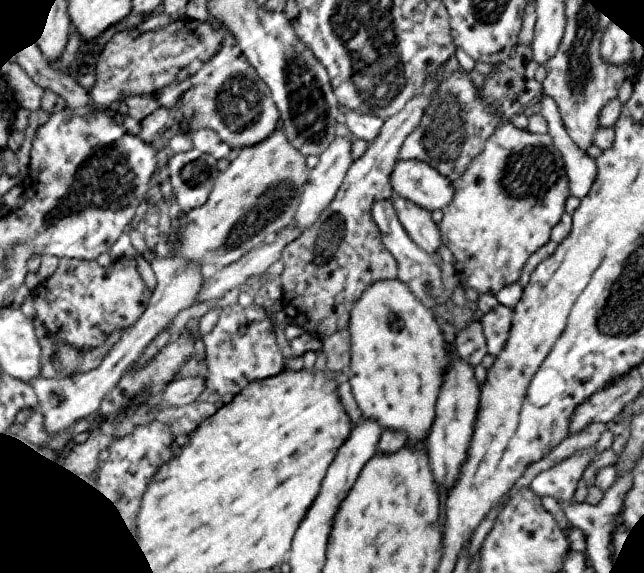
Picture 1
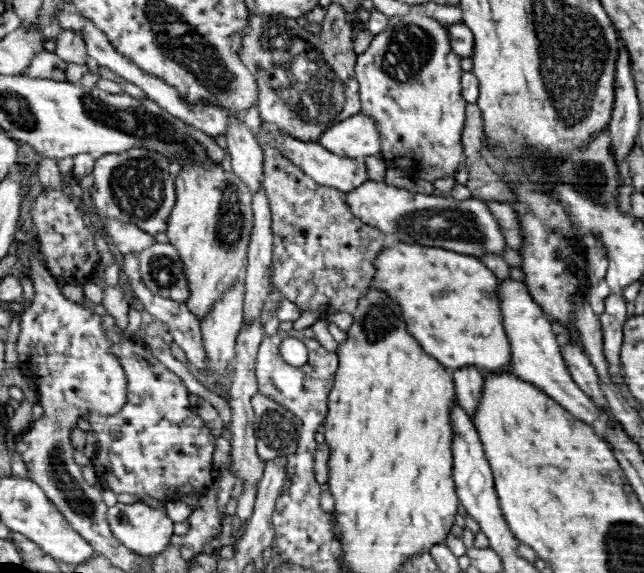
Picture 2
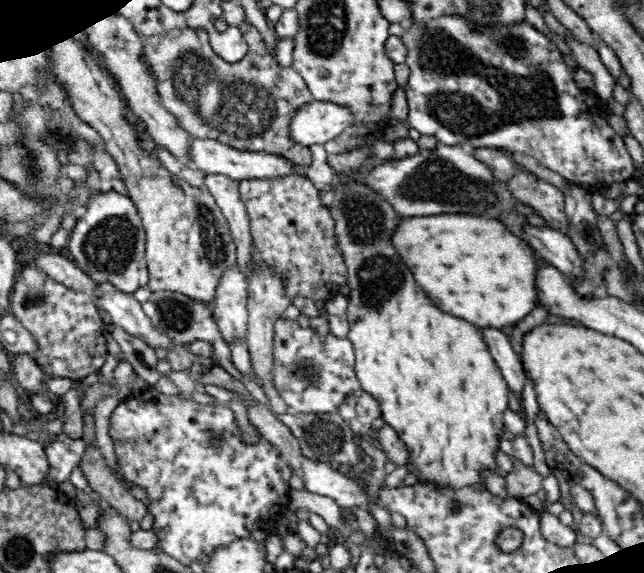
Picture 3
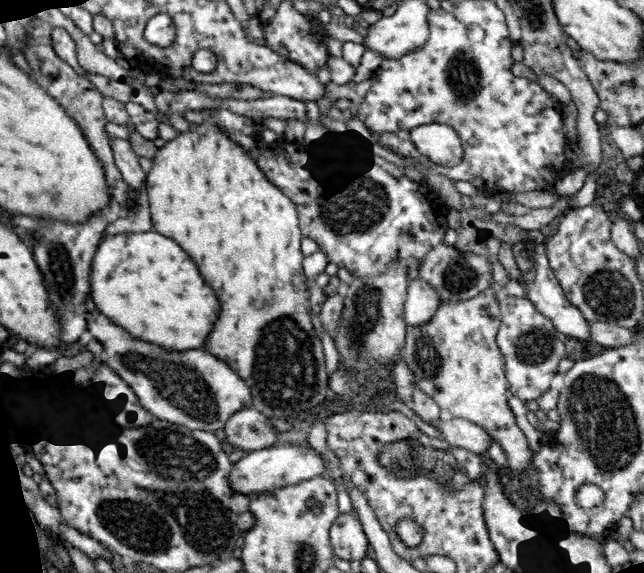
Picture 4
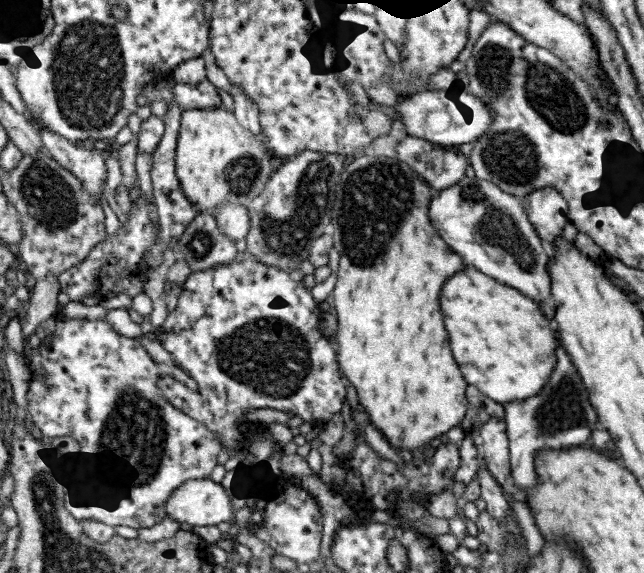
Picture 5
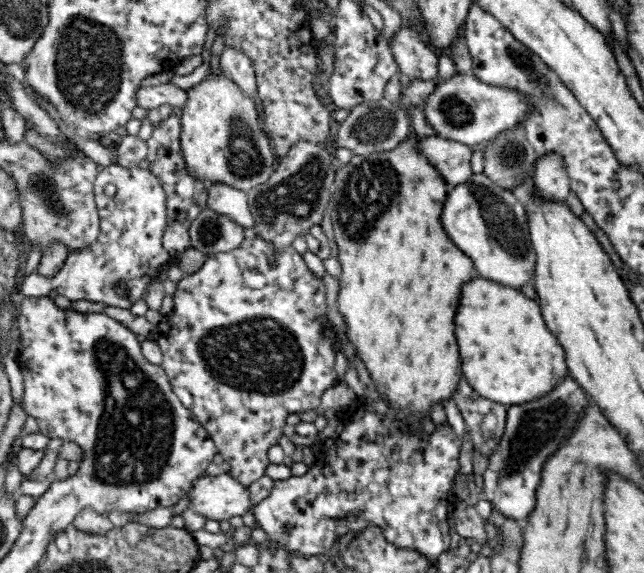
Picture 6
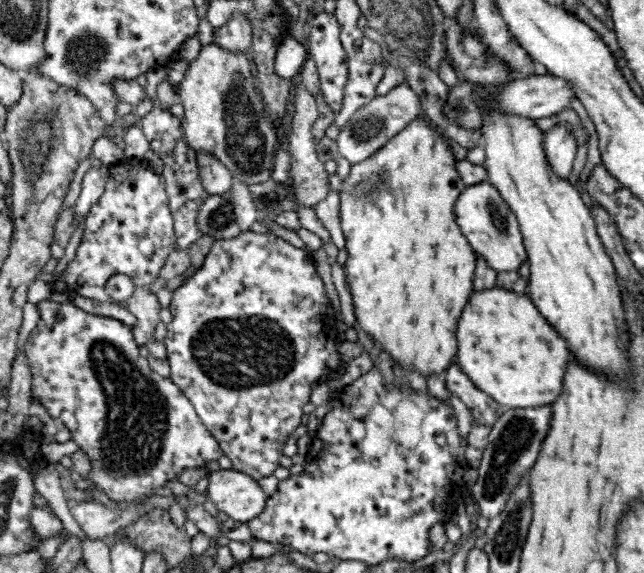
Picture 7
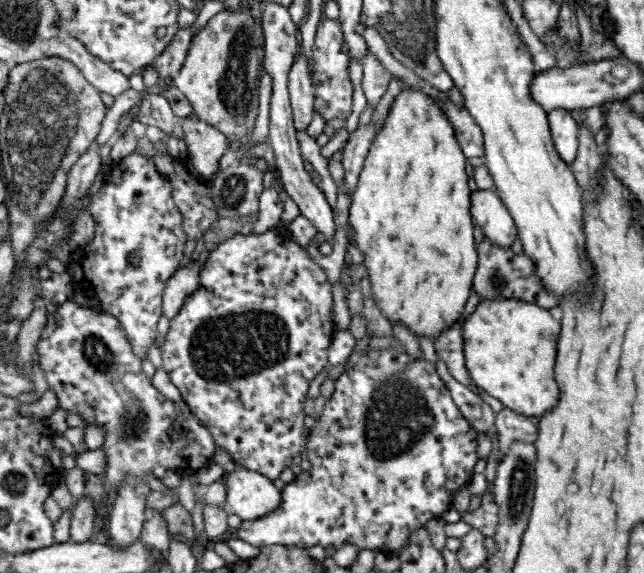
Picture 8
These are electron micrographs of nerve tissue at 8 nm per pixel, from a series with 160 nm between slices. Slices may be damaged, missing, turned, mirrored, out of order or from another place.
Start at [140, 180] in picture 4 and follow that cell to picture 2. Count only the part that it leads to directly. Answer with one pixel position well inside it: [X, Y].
[468, 382]

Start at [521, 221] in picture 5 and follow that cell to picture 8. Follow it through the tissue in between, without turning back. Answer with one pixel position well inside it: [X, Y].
[487, 211]

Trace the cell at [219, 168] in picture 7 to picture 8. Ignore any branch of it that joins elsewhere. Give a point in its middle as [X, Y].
[207, 146]

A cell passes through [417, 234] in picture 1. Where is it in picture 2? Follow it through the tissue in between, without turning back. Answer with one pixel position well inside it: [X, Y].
[329, 169]

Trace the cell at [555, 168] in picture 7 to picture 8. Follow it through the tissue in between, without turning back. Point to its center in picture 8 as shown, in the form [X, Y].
[564, 132]

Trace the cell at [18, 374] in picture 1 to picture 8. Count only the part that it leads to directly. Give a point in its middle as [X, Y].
[252, 495]

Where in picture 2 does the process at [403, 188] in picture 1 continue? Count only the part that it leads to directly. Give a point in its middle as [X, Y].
[358, 137]

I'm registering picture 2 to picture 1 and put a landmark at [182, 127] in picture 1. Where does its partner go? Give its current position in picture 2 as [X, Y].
[113, 252]

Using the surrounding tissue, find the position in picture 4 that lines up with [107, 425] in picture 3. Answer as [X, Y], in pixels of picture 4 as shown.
[544, 159]

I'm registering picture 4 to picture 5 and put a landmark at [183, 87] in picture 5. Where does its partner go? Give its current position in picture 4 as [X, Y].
[509, 441]

